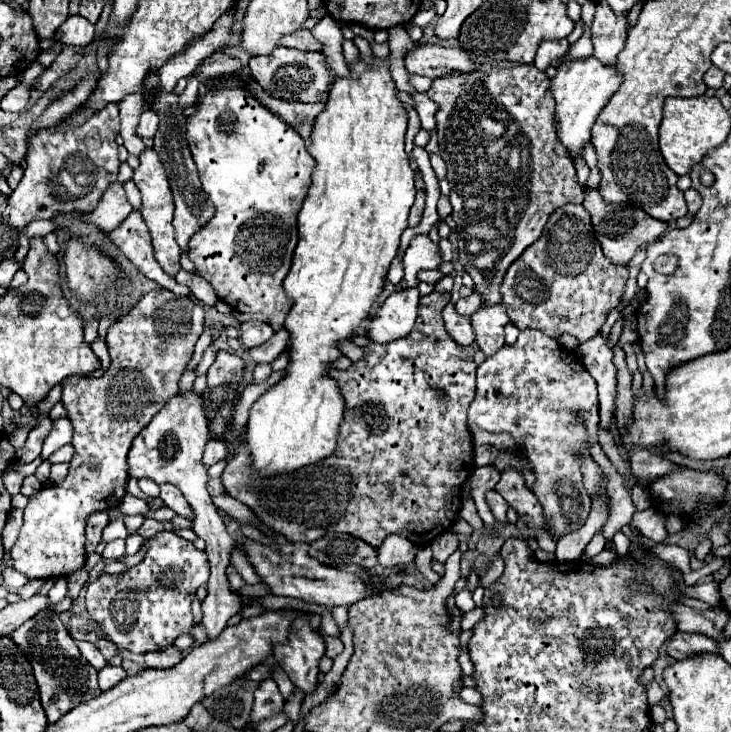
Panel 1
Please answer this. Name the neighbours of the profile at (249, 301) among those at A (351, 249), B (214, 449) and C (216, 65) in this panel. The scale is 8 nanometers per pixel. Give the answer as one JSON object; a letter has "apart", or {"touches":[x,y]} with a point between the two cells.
{"A":{"touches":[297,234]},"B":"apart","C":{"touches":[223,75]}}

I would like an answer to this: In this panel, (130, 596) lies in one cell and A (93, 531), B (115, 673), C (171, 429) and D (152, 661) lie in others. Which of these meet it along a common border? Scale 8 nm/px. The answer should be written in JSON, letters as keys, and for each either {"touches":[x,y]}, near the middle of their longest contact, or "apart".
{"A":"apart","B":"apart","C":{"touches":[208,564]},"D":{"touches":[158,649]}}

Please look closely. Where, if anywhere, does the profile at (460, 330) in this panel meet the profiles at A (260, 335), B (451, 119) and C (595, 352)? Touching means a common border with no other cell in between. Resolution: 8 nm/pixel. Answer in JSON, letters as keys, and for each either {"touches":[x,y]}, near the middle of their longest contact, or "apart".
{"A":"apart","B":{"touches":[472,328]},"C":"apart"}

